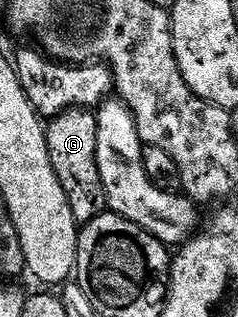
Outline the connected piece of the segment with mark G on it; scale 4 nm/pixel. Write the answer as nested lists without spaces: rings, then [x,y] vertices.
[[[70,108],[64,114],[53,117],[46,128],[46,145],[48,158],[52,162],[52,170],[56,170],[56,178],[60,178],[60,186],[64,186],[68,206],[72,206],[72,214],[79,225],[84,225],[92,218],[96,218],[106,208],[104,186],[100,182],[100,170],[96,166],[97,121],[97,115],[89,108]]]

